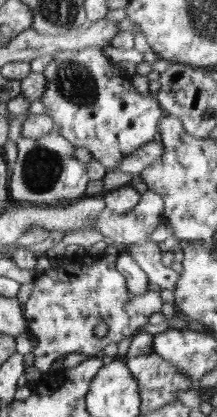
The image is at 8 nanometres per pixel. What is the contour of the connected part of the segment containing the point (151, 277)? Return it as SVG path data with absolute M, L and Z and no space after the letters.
M148 189L141 195L139 204L127 214L113 214L107 208L99 215L99 218L92 225L92 228L100 231L103 236L112 238L117 245L121 245L123 251L128 248L130 256L136 260L138 267L146 274L148 281L152 285L159 286L161 289L174 291L179 274L171 267L162 263L162 249L157 242L150 239L150 234L158 228L158 225L164 222L163 209L164 204L159 194L155 194Z

